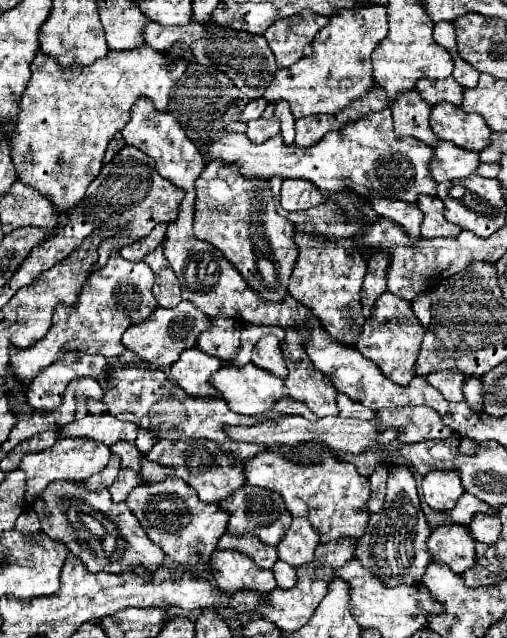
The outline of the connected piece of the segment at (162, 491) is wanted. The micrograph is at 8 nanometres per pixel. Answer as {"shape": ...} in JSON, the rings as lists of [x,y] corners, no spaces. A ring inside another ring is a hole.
{"shape":[[[169,478],[161,484],[139,484],[127,496],[127,506],[139,518],[141,526],[149,534],[149,538],[159,544],[171,560],[183,566],[209,564],[211,554],[217,546],[217,540],[225,532],[227,518],[225,512],[217,504],[201,502],[197,492],[185,484],[181,478]],[[147,508],[147,512],[145,512]]]}

